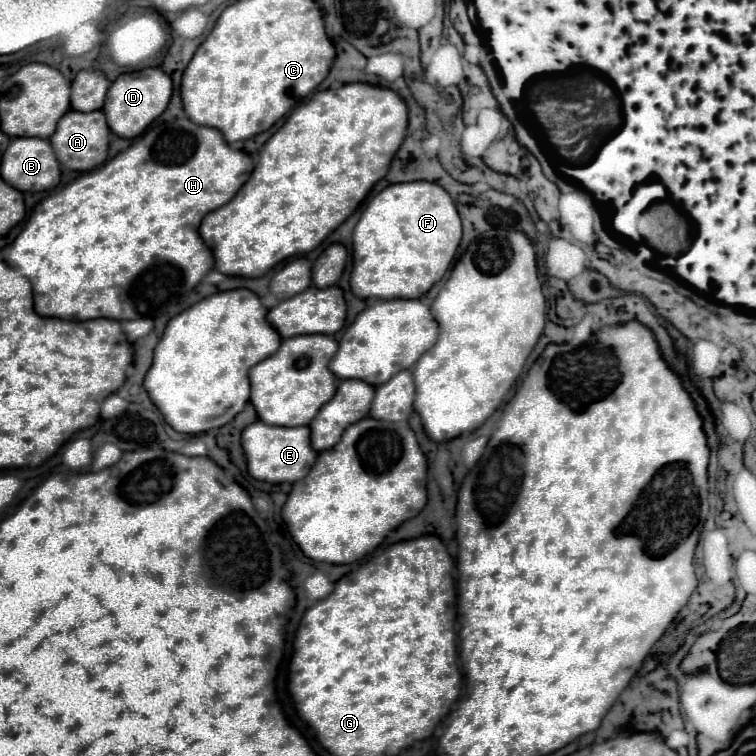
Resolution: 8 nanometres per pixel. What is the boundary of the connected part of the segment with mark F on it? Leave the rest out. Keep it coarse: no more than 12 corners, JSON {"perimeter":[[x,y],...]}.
{"perimeter":[[396,183],[352,241],[360,299],[418,299],[450,269],[446,189]]}

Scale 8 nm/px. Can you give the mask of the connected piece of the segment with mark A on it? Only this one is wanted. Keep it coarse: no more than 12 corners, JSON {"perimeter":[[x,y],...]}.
{"perimeter":[[68,111],[50,137],[60,165],[92,171],[108,157],[102,111]]}

